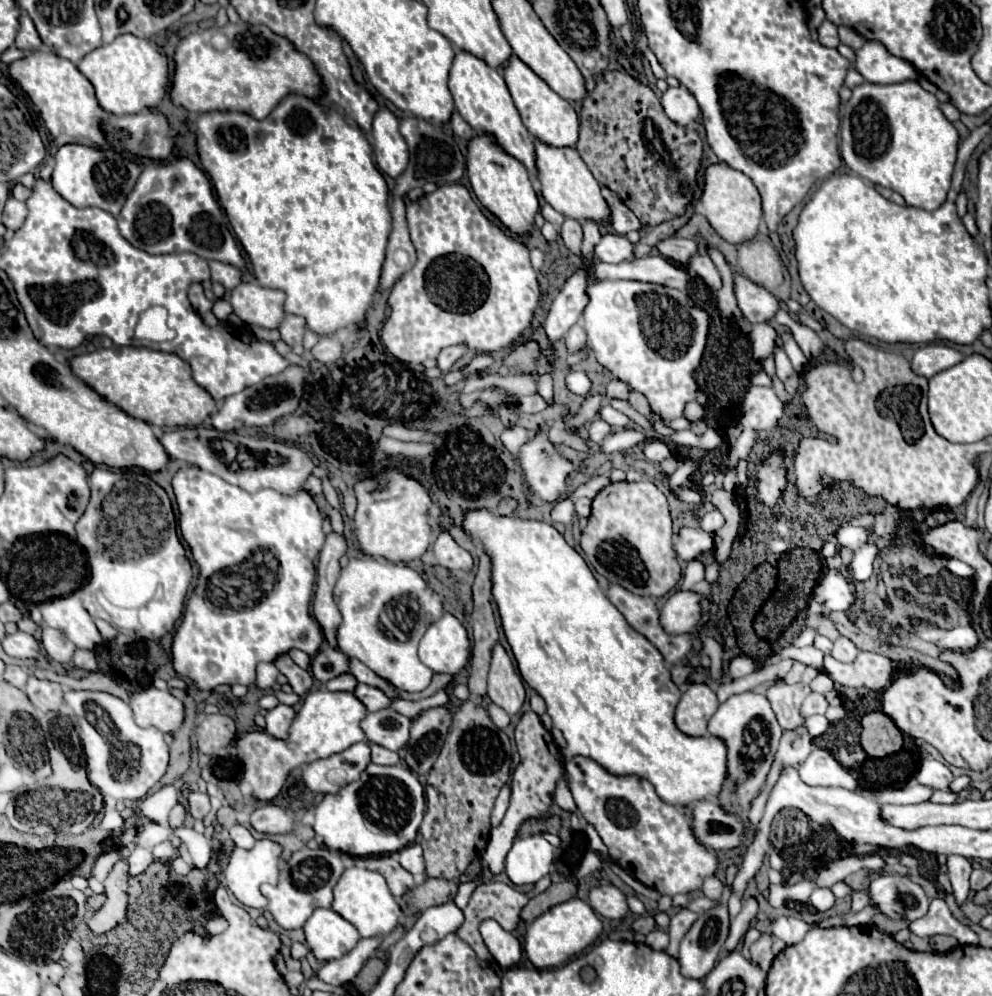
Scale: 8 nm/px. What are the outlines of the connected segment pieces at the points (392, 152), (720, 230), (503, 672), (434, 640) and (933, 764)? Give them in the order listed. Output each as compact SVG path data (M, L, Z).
M379 110L371 130L377 166L381 168L381 172L389 174L391 178L399 178L409 162L407 142L397 130L397 126L399 120L389 110Z
M727 164L709 166L705 172L705 190L701 196L701 206L705 210L705 218L713 226L713 230L727 240L729 244L743 244L753 240L759 234L761 226L761 196L743 172L729 168Z
M495 644L493 648L489 678L491 684L487 680L487 696L491 702L503 708L509 716L517 714L525 702L525 688L501 644Z
M451 614L433 622L419 644L419 658L437 674L457 674L469 660L469 636L465 626Z
M927 756L923 758L921 768L915 778L923 786L929 786L933 790L945 790L945 792L949 792L949 786L955 780L955 776L951 774L951 770L945 764L941 764L933 758L927 758Z

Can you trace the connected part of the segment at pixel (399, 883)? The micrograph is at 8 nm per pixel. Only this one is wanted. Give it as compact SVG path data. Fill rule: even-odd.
M373 856L373 858L355 858L355 864L365 866L367 870L379 872L391 890L395 898L401 898L405 892L409 892L415 886L415 878L411 872L407 872L395 856Z

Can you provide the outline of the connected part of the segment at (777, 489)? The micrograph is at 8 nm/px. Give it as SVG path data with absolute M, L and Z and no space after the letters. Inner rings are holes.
M781 452L771 454L757 470L757 496L763 504L773 506L779 500L781 490L787 484L787 476L785 476L785 460Z

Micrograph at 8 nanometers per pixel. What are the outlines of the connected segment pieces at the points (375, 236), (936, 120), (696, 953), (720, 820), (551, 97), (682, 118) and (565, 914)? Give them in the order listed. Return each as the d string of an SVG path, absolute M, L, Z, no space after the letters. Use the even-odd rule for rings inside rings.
M291 94L265 120L255 120L247 114L235 114L235 112L201 114L197 118L197 132L199 132L197 150L201 156L203 170L207 172L213 186L215 186L219 204L225 208L233 232L236 238L239 238L239 242L243 244L243 249L253 264L253 270L255 270L259 284L267 286L267 288L283 290L287 294L287 298L283 302L283 310L287 314L295 314L295 316L305 318L307 328L313 330L317 336L331 336L337 330L343 330L349 326L363 328L367 322L367 312L373 306L373 296L379 288L379 278L381 278L381 270L383 270L383 262L385 262L387 236L391 232L387 184L385 184L385 178L381 176L381 172L373 164L371 144L369 144L367 136L363 134L363 130L347 124L343 116L329 110L327 106L317 104L311 98Z
M865 82L853 88L853 96L845 104L839 148L847 168L859 174L861 178L867 178L871 184L879 184L899 192L909 206L937 210L947 200L947 192L951 188L951 176L959 148L959 134L955 126L937 108L937 98L925 92L917 82L887 86Z
M725 890L721 896L721 906L699 916L699 920L681 940L677 960L681 964L681 974L685 978L701 980L713 970L729 932L727 898L729 892Z
M715 798L693 802L693 826L697 838L715 852L725 852L741 844L743 824L731 814L723 814Z
M511 56L509 66L503 70L503 78L513 96L513 102L521 114L525 128L543 144L553 148L575 148L579 140L579 116L575 108L555 94L527 64L523 64L517 56Z
M669 86L661 96L661 104L665 108L665 114L673 122L679 122L681 126L687 126L687 124L695 122L699 112L701 112L693 94L683 86L677 86L677 88Z
M573 898L569 902L553 906L527 928L523 950L527 954L527 960L535 968L541 968L541 970L555 968L555 966L561 966L563 962L567 962L571 956L585 950L591 942L597 940L599 934L601 934L601 920L597 918L597 914L591 910L591 906L587 902Z

